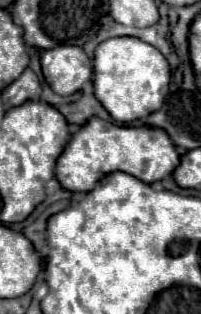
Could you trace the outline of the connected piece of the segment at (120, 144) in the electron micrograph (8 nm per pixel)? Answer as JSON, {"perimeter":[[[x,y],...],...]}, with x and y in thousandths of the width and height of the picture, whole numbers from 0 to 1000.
{"perimeter":[[[453,369],[403,401],[403,414],[353,433],[333,471],[284,503],[274,567],[294,573],[303,599],[343,611],[443,611],[463,605],[473,580],[493,580],[522,554],[582,541],[751,586],[841,561],[881,529],[891,529],[891,490],[821,414],[751,401],[682,401],[682,408],[602,401]]]}

